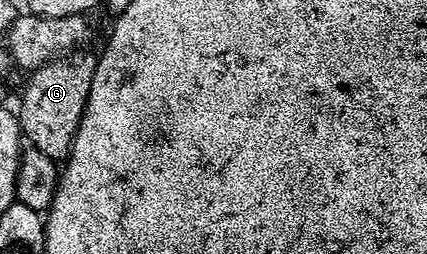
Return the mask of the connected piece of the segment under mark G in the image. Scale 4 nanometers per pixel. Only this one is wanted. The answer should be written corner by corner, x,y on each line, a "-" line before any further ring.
76,50
50,64
43,64
34,69
31,76
22,85
23,97
17,107
17,119
26,143
32,148
41,150
50,160
66,161
71,152
73,138
79,129
83,111
89,98
89,86
93,86
96,53
88,50

